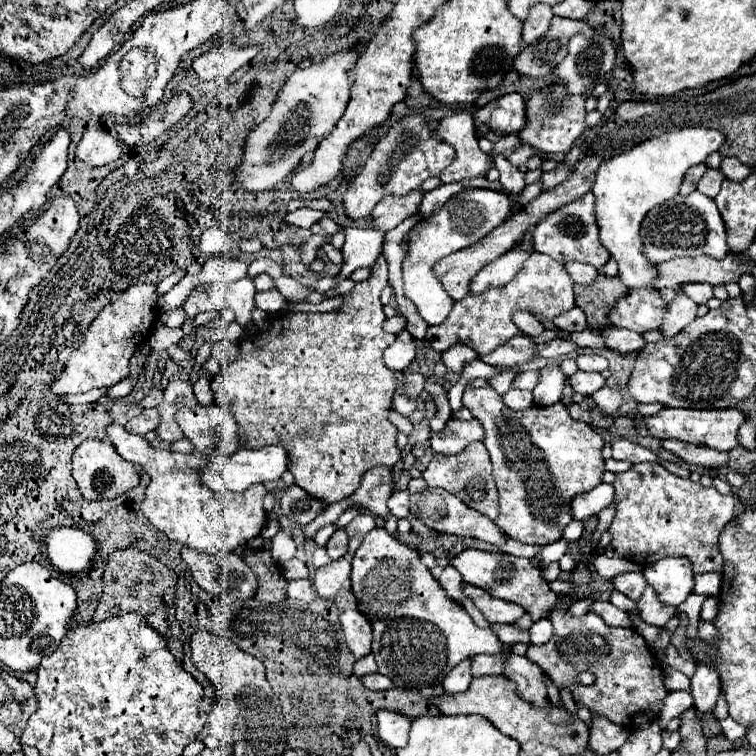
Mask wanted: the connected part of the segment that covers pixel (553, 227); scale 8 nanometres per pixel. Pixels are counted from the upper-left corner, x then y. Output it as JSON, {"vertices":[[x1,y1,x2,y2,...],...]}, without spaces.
{"vertices":[[587,193,581,199,553,211,549,217,545,217,533,229,533,241,535,241,535,251,553,257,559,263,579,261,579,263,589,263,601,271,605,267,605,263,611,259,611,253,603,247,603,243,599,239,599,225,597,225,597,217,595,217,595,195,593,193]]}

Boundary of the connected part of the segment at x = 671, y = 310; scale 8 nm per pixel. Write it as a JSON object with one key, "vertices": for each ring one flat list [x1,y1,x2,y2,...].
{"vertices":[[679,293,675,301,667,305,667,317,663,317,661,331,665,337,671,337,683,329,683,325,689,325,697,317,697,305,693,301,687,301,685,293]]}

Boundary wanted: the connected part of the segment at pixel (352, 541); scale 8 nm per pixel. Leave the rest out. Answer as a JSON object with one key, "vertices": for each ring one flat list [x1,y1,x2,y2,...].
{"vertices":[[359,513,347,527,347,535,349,535,349,553,355,553,355,549,361,545,361,537,365,537,371,529,375,527,375,517,367,515,367,513]]}

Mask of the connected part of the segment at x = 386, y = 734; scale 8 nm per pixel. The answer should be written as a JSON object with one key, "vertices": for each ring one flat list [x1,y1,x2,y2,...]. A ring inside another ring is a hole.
{"vertices":[[381,711,377,715,379,721,379,737,393,749,405,747,407,745,407,733,411,719,407,719,401,713,391,713,391,711]]}

